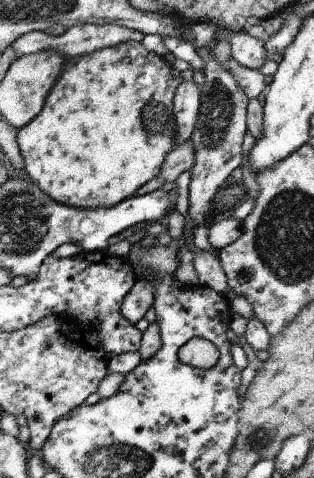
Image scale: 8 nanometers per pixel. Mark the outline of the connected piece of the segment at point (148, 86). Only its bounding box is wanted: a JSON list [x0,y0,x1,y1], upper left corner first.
[16,40,180,208]

